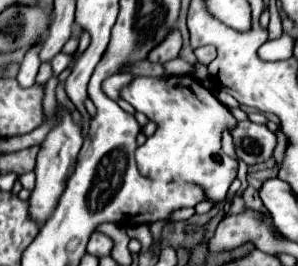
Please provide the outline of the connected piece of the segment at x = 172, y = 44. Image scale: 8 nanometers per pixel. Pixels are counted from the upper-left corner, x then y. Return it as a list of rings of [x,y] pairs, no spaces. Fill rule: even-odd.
[[[179,29],[171,31],[171,35],[167,35],[167,39],[163,39],[163,43],[159,43],[159,47],[155,47],[149,55],[149,61],[159,61],[165,63],[169,59],[175,59],[179,55],[181,49],[181,33]]]

